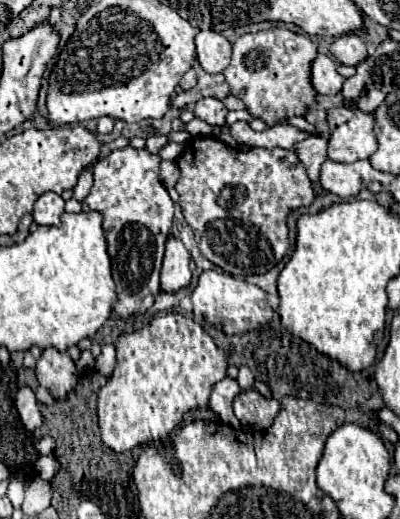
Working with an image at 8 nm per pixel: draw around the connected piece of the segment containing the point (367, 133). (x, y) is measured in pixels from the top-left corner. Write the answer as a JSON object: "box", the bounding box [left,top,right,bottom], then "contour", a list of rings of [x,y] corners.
{"box":[328,110,378,164],"contour":[[[354,110],[354,118],[344,126],[332,130],[328,140],[328,158],[334,162],[350,164],[354,162],[354,154],[364,160],[374,154],[378,142],[374,138],[374,116],[364,114],[362,110]]]}

